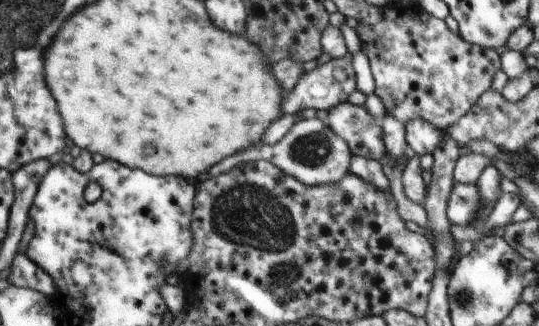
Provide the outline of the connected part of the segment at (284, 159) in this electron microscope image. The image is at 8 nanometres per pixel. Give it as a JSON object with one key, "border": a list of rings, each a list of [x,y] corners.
{"border":[[[318,118],[302,119],[296,122],[287,135],[275,145],[269,146],[262,143],[251,145],[246,150],[239,151],[235,155],[229,155],[227,159],[223,159],[223,163],[217,163],[215,167],[211,167],[209,175],[222,175],[239,163],[266,160],[281,169],[281,172],[291,175],[304,185],[319,186],[340,181],[349,173],[351,155],[347,143],[335,136],[323,121]]]}

